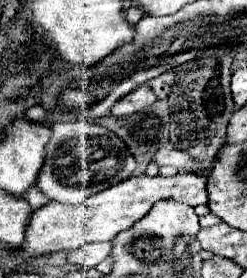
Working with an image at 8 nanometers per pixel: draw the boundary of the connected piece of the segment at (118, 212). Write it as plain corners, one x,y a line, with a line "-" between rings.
177,173
173,177
163,175
135,175
129,177
109,189
99,191
97,195
81,201
79,205
63,205
63,203
47,203
45,207
33,211
27,231
23,251
31,257
55,251
75,251
87,243
111,241
123,229
135,225
135,221
143,219
151,207
159,201
179,201
191,207
207,204
207,189
205,189
205,175
199,173

